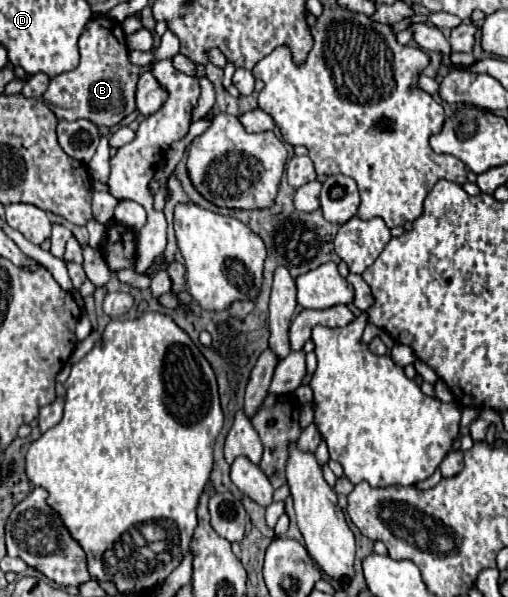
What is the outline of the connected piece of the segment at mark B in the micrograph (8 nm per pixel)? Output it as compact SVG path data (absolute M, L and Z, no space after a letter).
M107 16L91 18L85 24L83 34L79 36L79 54L81 60L75 70L51 78L51 84L43 94L43 102L61 120L87 118L97 126L111 128L135 110L135 84L139 74L151 66L141 68L129 62L123 28L119 22L113 22Z

